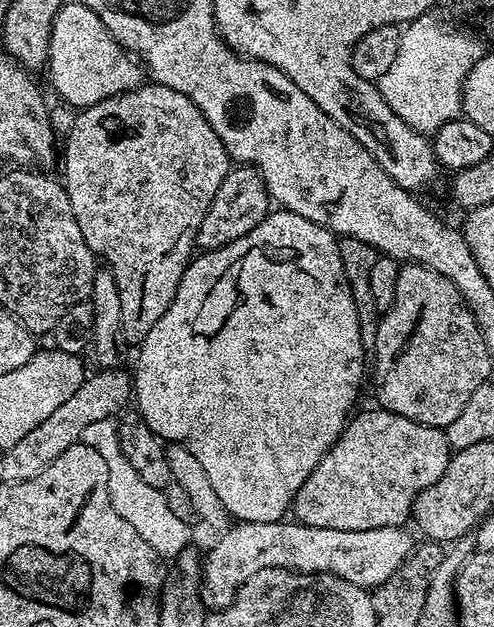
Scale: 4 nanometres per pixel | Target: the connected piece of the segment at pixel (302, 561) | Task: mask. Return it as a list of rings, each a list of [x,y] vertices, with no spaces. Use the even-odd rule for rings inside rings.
[[[296,520],[237,522],[222,533],[226,534],[210,548],[209,555],[204,555],[201,596],[209,608],[231,604],[238,588],[251,580],[255,572],[263,572],[263,568],[296,570],[298,574],[335,574],[356,586],[374,588],[385,582],[381,579],[383,560],[379,560],[377,570],[377,536],[385,536],[389,540],[387,550],[391,554],[385,562],[400,570],[415,549],[415,541],[407,531],[391,526],[391,532],[379,532],[379,528],[371,528],[367,532],[343,532],[339,528],[304,526]]]

